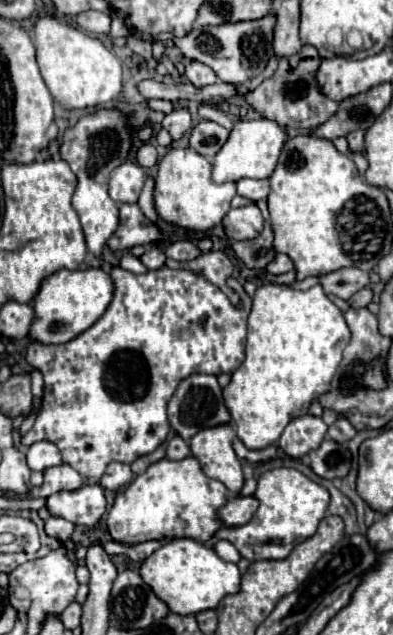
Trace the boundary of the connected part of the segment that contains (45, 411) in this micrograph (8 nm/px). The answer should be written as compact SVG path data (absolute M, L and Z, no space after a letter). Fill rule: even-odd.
M113 267L109 275L115 285L113 301L95 325L69 343L43 345L33 341L27 349L27 363L43 373L45 391L35 425L21 437L21 443L25 447L35 441L55 443L61 451L63 463L77 469L83 483L99 483L111 461L133 463L137 457L153 453L167 439L167 401L175 393L181 379L195 373L215 377L221 373L231 375L245 361L251 297L237 279L229 277L227 285L241 295L243 309L235 309L217 285L189 269L159 267L135 275L121 267Z

